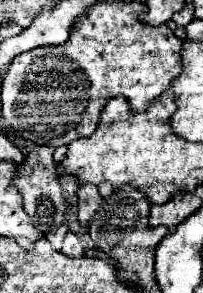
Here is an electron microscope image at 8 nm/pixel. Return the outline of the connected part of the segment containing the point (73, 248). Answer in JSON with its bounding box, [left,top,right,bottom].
[62,231,84,257]

